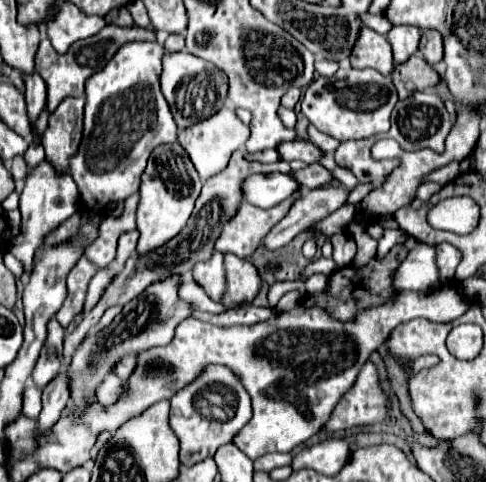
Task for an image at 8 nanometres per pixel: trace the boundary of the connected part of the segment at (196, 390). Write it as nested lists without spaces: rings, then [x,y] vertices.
[[[207,367],[207,373],[181,389],[171,399],[169,423],[181,441],[179,459],[183,465],[195,465],[205,457],[213,457],[215,451],[231,443],[233,435],[251,419],[251,399],[239,379],[227,367]]]

